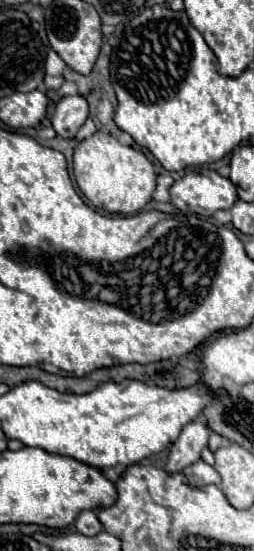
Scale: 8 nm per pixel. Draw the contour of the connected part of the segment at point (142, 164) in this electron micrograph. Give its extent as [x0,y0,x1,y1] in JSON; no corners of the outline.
[73,130,157,214]

